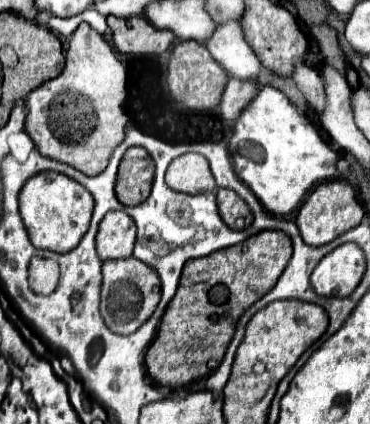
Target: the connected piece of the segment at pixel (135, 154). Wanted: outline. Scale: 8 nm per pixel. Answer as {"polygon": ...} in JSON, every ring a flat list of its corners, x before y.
{"polygon":[[129,148,121,160,117,174,117,198,125,206,141,204,149,198,155,176,155,162,145,148]]}

